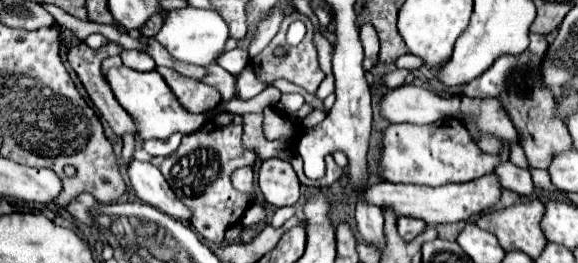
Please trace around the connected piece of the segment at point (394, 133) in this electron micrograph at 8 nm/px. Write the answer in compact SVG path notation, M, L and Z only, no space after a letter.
M445 118L427 126L415 124L391 124L383 132L383 156L381 176L389 182L403 184L427 184L441 186L451 182L471 182L485 174L495 172L499 162L509 160L509 142L503 140L503 148L497 154L487 154L475 146L475 138L467 132L465 124L457 118Z

